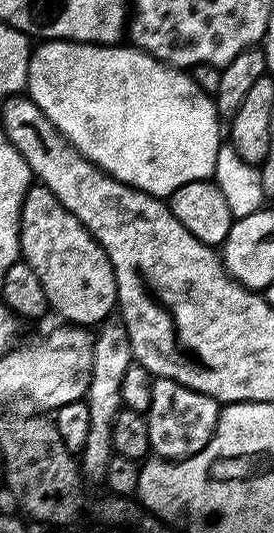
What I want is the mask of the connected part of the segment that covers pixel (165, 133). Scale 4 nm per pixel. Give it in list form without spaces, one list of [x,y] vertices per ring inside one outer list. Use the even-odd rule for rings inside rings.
[[[51,39],[38,42],[32,48],[29,57],[27,94],[30,99],[35,101],[35,105],[39,105],[39,109],[43,109],[43,113],[47,113],[51,125],[55,125],[55,129],[59,129],[59,133],[63,133],[63,137],[80,155],[87,157],[105,174],[115,177],[143,193],[158,197],[172,197],[175,189],[179,189],[183,185],[191,185],[191,181],[212,180],[215,157],[219,157],[219,149],[223,145],[223,127],[221,131],[220,125],[217,124],[219,116],[214,96],[208,95],[203,89],[199,89],[199,85],[194,81],[192,74],[188,70],[171,67],[168,63],[151,57],[139,47],[132,45],[126,47],[127,49],[124,51],[124,46],[121,45],[76,43],[70,39]]]

